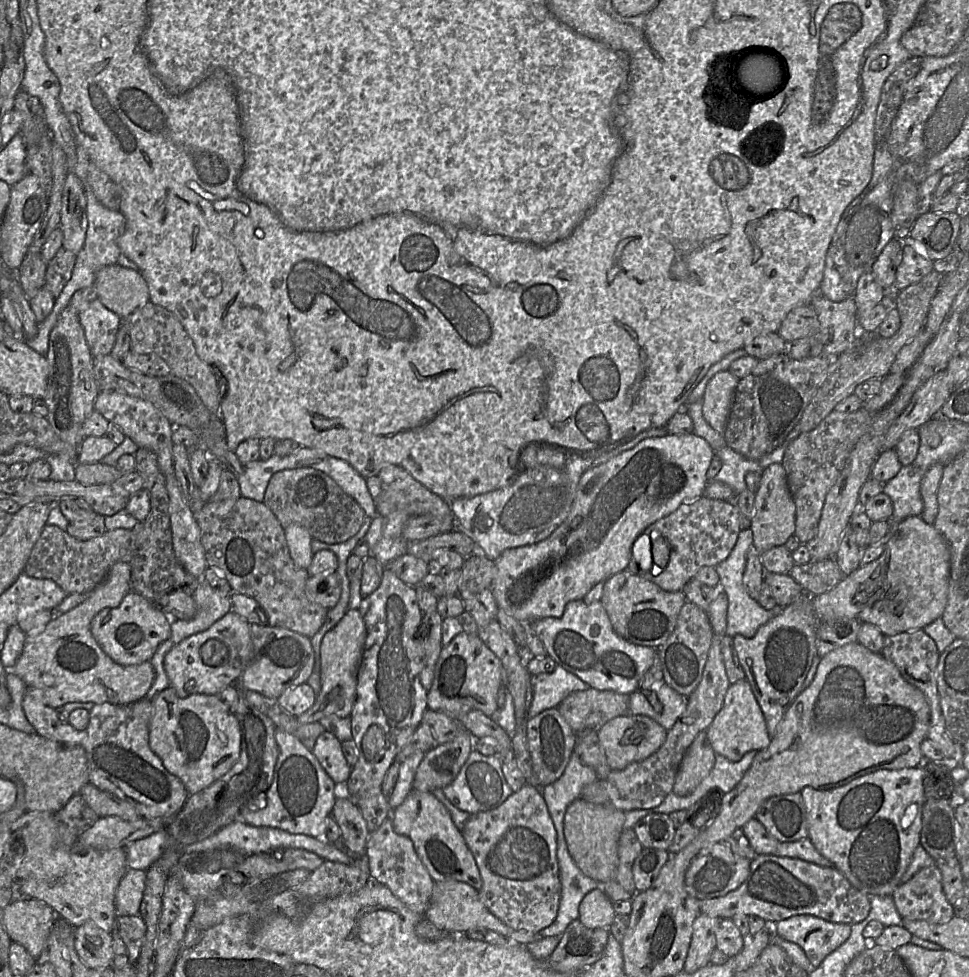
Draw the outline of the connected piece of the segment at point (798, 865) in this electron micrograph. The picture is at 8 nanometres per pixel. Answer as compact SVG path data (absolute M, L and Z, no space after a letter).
M757 854L751 860L749 874L737 889L724 896L700 900L700 914L730 919L737 914L757 915L771 926L802 914L853 925L865 920L870 910L869 896L855 888L835 867L767 854Z

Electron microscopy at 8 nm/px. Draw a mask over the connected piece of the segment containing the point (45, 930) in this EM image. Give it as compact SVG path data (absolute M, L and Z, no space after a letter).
M14 898L5 908L3 924L12 942L21 944L37 960L43 953L57 916L46 903Z

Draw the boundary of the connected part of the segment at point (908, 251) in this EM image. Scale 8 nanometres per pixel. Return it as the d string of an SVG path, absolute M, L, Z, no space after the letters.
M908 236L902 246L902 259L896 271L893 291L898 292L919 282L936 267L937 263L928 257L924 247Z

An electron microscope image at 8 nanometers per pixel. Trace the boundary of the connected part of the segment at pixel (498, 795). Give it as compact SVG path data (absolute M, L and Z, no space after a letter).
M476 749L471 751L454 781L444 787L442 791L456 808L470 815L499 807L513 793L502 772L501 758L484 756Z

